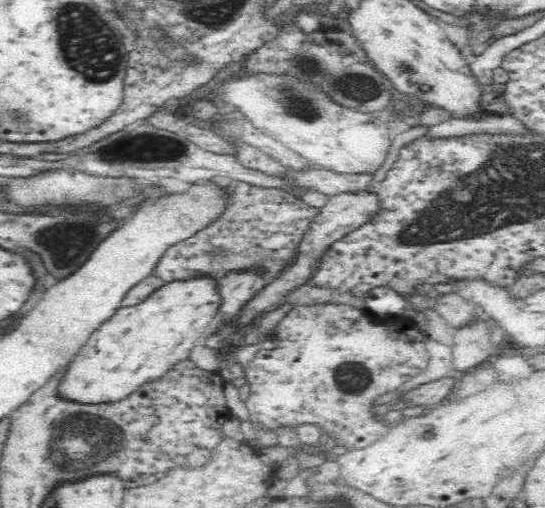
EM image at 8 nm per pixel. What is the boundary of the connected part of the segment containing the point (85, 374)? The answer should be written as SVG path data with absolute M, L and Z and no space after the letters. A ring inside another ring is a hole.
M198 278L165 284L142 303L122 306L97 328L69 367L65 367L67 371L54 389L56 397L83 405L123 401L143 383L159 379L175 363L189 359L195 345L212 329L219 303L217 280Z

